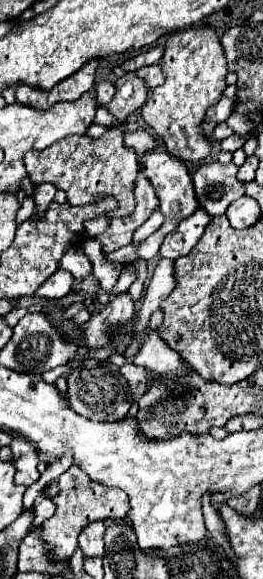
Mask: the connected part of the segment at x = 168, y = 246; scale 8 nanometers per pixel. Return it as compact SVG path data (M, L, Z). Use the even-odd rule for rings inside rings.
M197 209L189 219L183 219L177 225L177 229L165 237L161 245L161 257L179 259L187 255L195 247L195 243L199 241L199 237L203 235L203 231L211 221L213 217L207 215L207 211L203 209Z

